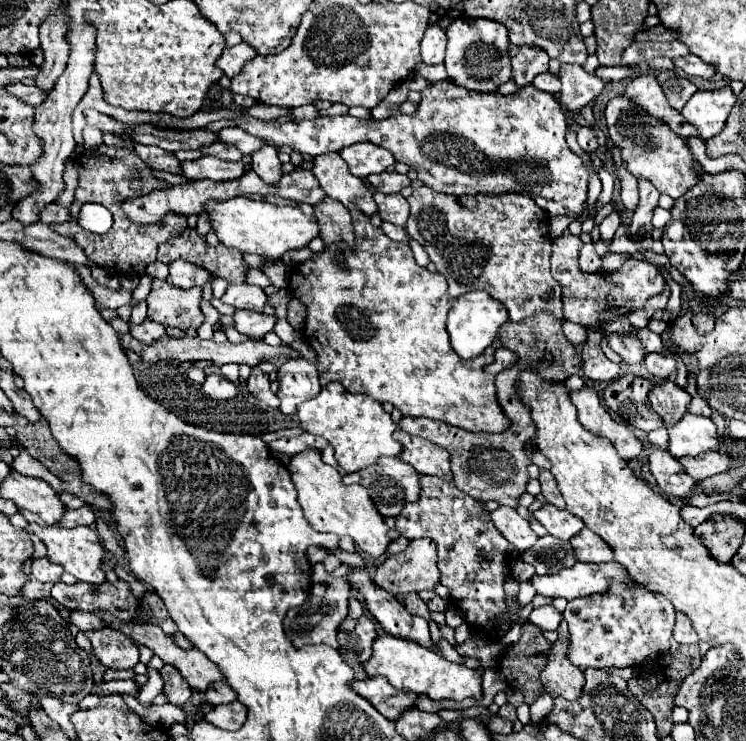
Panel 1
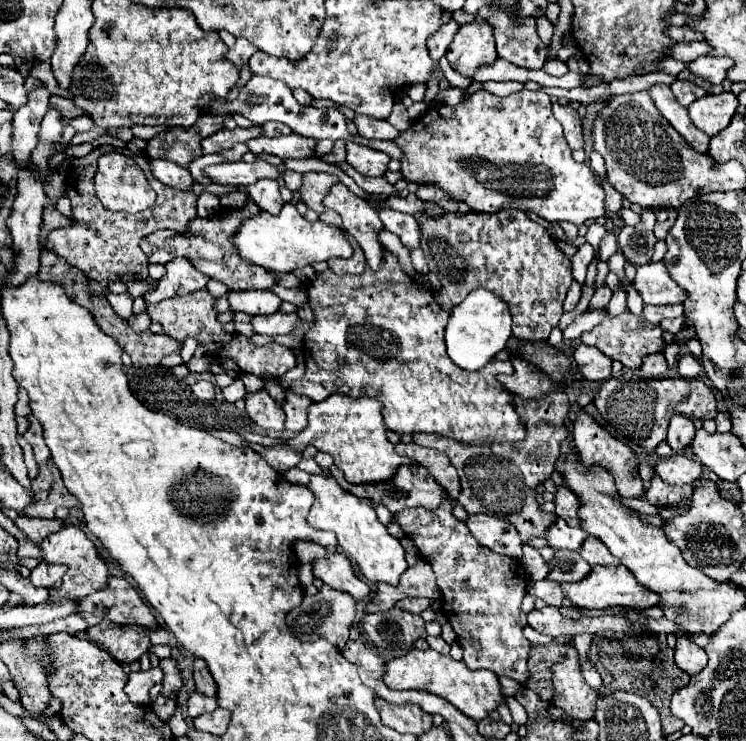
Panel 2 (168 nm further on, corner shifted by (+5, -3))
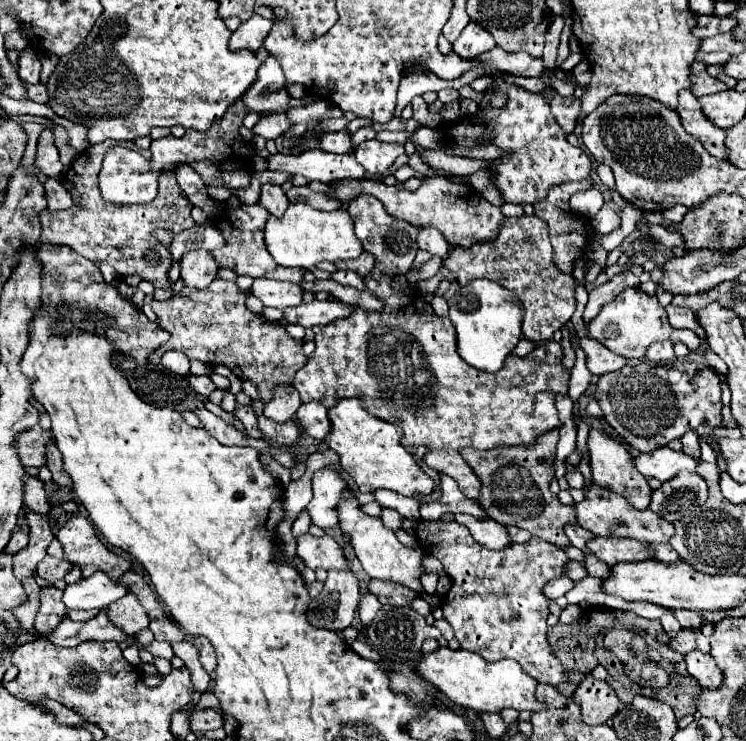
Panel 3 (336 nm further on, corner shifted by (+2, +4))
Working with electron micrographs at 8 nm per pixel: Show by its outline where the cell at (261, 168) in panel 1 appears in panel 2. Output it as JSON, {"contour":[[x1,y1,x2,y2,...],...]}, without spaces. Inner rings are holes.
{"contour":[[265,178,265,180,259,180,257,184,249,186,247,190,249,190,253,202,255,202,261,210,267,210,267,212,271,212,271,214,277,214,277,212,281,210,281,206,285,204,283,198,281,198,281,194,279,194,279,184,277,184,277,180]]}

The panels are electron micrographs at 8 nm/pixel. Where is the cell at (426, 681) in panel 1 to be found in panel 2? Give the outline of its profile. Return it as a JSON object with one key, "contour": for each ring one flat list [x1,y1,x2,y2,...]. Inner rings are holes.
{"contour":[[413,648,401,658,393,658,385,662,385,684,393,690,423,690,433,692,435,696,441,696,449,700,455,708,459,708,465,716,473,718,475,722,487,718,491,710,497,708,497,704,505,704,505,698,501,696,499,678,491,670,469,670,465,662,457,662,451,656,443,656,435,650,419,650]]}

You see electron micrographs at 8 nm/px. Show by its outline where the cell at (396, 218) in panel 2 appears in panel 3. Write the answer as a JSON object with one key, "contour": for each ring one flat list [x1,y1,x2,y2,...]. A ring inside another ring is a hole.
{"contour":[[418,227,418,245,420,249,426,249,430,251,432,255,438,255,440,259,448,257,450,253,450,243,446,241,446,237,438,231,438,229,432,229,432,227]]}

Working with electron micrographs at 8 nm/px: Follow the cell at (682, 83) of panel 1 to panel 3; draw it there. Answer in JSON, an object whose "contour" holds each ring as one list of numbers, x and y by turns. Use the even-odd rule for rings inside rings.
{"contour":[[702,73,700,77,692,77,692,93,694,93,694,97,702,97,702,95,726,91,726,89,730,89,726,83,722,83,716,77,710,77,708,73]]}

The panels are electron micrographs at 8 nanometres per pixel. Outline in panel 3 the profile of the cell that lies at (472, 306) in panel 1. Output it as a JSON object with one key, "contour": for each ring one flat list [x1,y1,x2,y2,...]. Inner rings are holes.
{"contour":[[474,279,470,285,460,287,452,299,448,299,448,307,448,317,458,333,460,357,476,369,490,373,498,371,522,337,520,325,524,309,520,305,520,299,512,291,490,279]]}

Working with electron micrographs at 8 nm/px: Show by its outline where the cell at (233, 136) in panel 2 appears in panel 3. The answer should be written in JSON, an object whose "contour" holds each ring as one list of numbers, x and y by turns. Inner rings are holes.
{"contour":[[272,113,258,121,258,125,254,127,254,133,264,139,278,139,290,127,292,123,286,119,286,113]]}

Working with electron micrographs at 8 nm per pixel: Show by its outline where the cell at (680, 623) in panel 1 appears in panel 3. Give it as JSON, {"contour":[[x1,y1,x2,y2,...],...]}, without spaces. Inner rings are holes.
{"contour":[[690,651,686,657,686,667,688,673,704,687,704,689,718,689,722,685,722,673,712,659,712,655,702,653,702,651]]}

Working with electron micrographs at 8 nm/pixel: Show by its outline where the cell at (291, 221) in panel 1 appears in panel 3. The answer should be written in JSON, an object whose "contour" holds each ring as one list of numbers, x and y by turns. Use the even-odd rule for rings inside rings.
{"contour":[[290,203,284,217,270,217,264,237,268,253,278,265,284,267,312,269,320,261,336,263,340,259,356,259,364,251,360,239,354,235,354,223,346,209,324,213,310,207,308,203]]}

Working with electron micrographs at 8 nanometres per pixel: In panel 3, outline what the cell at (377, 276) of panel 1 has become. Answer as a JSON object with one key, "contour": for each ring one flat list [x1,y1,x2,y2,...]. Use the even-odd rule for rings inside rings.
{"contour":[[372,273,364,277,364,283,366,283,366,289,372,291,378,299,382,299,386,303,386,311,382,313,366,313,362,309,356,309,348,319,344,321,334,321,332,325,328,327,316,327,314,333,314,343,316,343,316,349,314,353,308,357,308,363,296,371,296,377,292,381,294,389,300,393,300,399,302,403,308,403,308,401,320,401,326,409,332,409,336,407,338,399,344,399,344,397,358,397,364,405,364,409,368,413,374,413,374,417,382,419,382,421,388,421,392,425,398,425,402,431,404,431,404,445,406,447,428,447,428,449,464,449,464,447,472,447,472,449,494,449,494,447,532,447,536,443,536,439,542,435,542,433,548,433,556,427,562,425,562,421,558,419,558,411,556,411,556,395,560,393,568,393,568,379,570,379,570,371,564,369,562,365,562,347,560,343,556,341,546,341,546,343,540,343,532,353,528,353,526,357,518,357,518,355,510,355,506,359,506,365,496,371,496,373,480,373,480,369,472,369,472,365,468,365,466,361,460,361,460,355,456,353,456,331,452,329,452,323,448,321,448,317,438,317,434,311,430,311,430,307,418,299,418,293,416,291,408,291,408,293,394,293,392,291,392,277,388,275,378,275,374,277]]}

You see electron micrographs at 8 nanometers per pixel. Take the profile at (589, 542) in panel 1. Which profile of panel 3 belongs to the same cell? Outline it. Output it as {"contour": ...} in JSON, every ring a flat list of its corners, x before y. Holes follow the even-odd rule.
{"contour":[[594,537,588,549,606,565,618,565,626,561,652,559,652,545,636,539,616,539,616,537]]}

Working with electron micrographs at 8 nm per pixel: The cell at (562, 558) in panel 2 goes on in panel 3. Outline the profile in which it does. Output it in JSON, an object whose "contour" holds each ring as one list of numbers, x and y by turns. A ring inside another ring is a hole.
{"contour":[[588,555,584,565,586,565,586,569,588,569,588,573,590,573,590,575,600,577,600,579,604,579,604,577,610,573,610,567,608,567,608,565,604,565,600,559,596,559,596,555]]}

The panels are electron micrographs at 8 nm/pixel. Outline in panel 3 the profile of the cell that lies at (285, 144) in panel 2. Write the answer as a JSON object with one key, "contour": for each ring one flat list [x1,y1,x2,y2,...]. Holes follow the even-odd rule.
{"contour":[[346,129,338,133,326,133,324,137,320,137,320,147,328,153,352,153,354,151,352,137]]}

